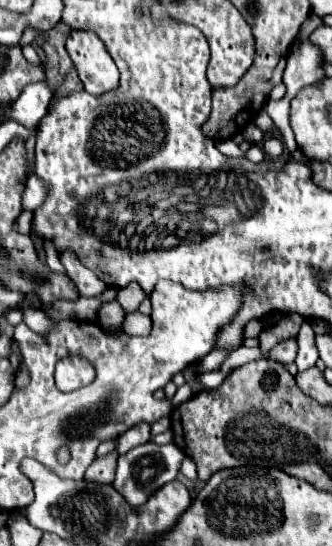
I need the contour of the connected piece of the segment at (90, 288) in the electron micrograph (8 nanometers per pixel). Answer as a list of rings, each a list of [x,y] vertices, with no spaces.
[[[64,251],[60,255],[60,261],[66,267],[66,273],[74,281],[74,285],[78,285],[80,297],[98,297],[98,295],[102,295],[106,285],[90,269],[86,269],[82,263],[78,263],[78,257],[74,253]]]

